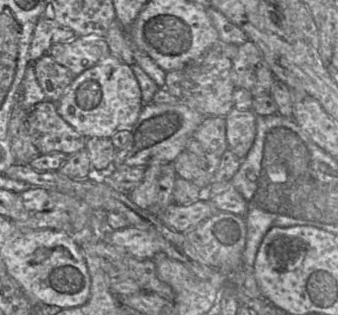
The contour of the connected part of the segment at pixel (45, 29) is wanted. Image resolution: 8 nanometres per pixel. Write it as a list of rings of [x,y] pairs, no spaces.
[[[40,18],[32,35],[29,63],[34,65],[40,57],[49,53],[54,44],[69,42],[76,37],[69,27],[47,18]]]

